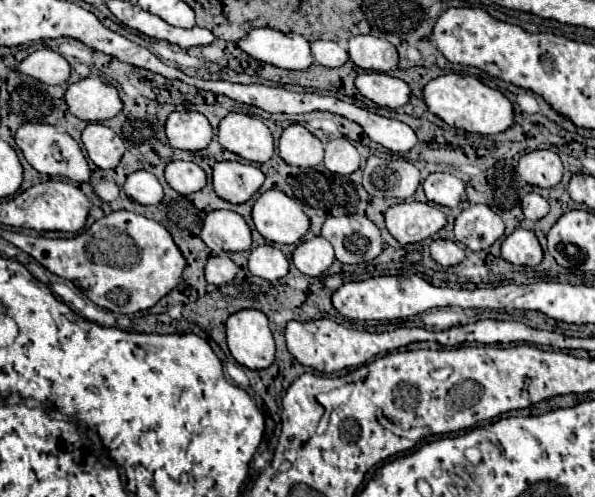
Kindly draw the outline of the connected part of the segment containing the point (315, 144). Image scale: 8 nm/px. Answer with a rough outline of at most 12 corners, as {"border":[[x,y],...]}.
{"border":[[301,124],[279,138],[279,156],[291,166],[323,162],[323,142]]}

